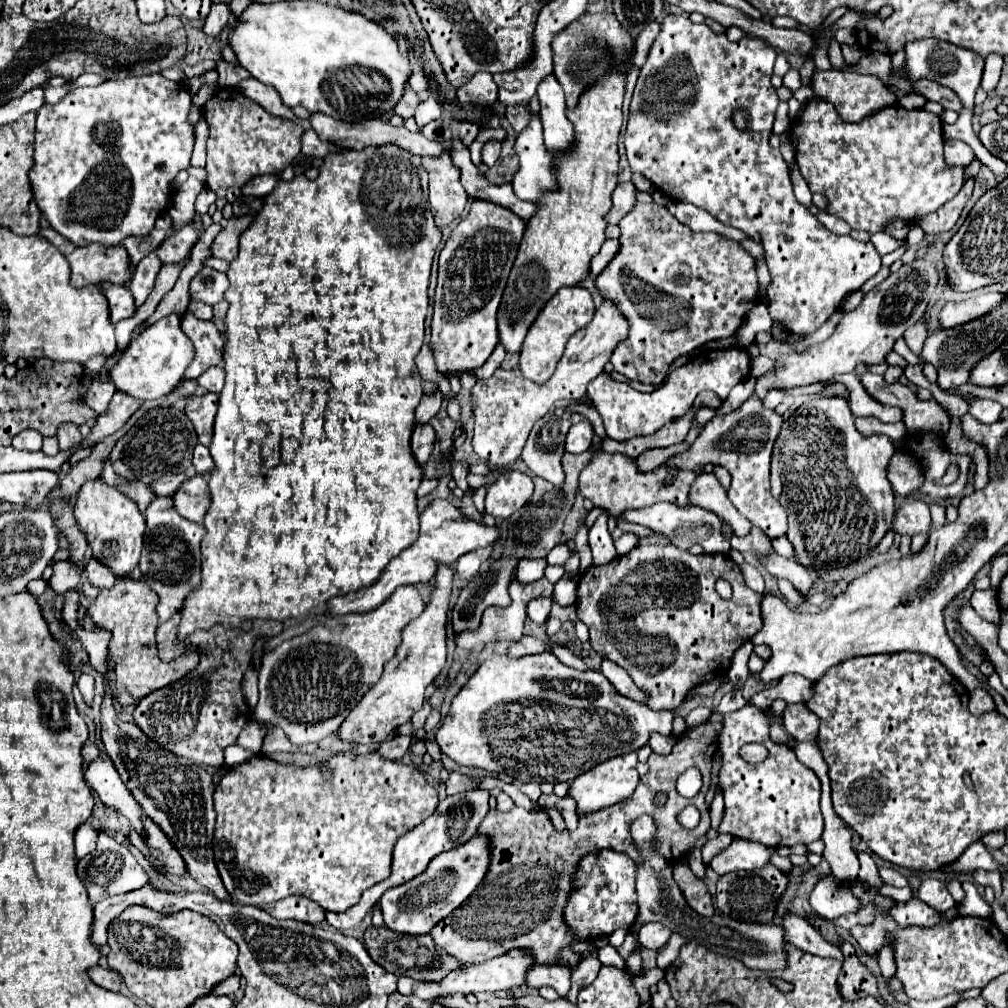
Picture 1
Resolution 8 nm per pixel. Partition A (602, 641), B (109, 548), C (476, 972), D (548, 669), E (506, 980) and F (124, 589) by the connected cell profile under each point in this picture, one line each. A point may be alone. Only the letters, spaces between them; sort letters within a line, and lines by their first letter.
A
B
C E
D
F

